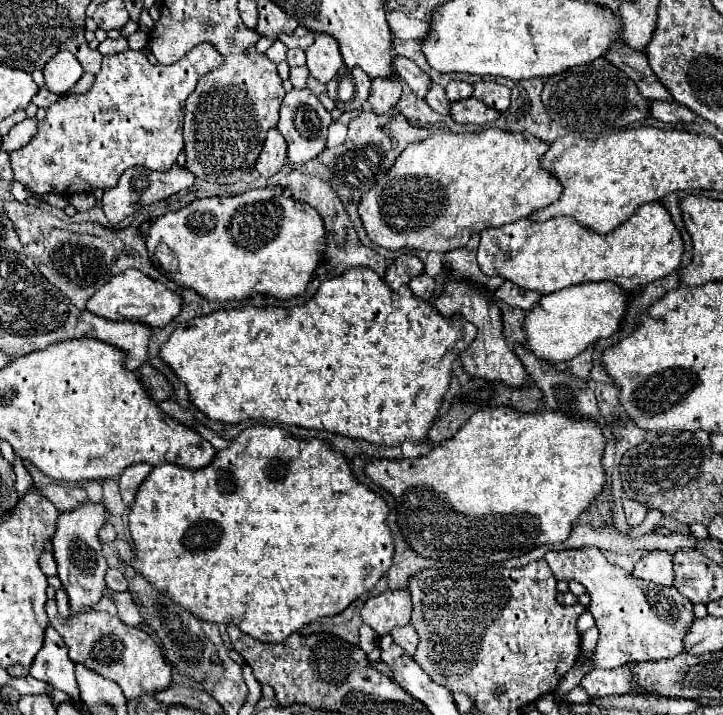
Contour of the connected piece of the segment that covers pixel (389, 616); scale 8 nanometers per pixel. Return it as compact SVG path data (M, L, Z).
M408 589L384 591L376 597L370 597L360 613L364 623L368 623L378 635L386 635L394 627L410 623L410 613L412 613L410 593Z

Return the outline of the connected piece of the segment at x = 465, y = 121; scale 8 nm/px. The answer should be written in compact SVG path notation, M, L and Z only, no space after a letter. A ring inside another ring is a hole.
M468 97L452 103L452 119L462 125L486 125L500 117L500 113L492 107L486 107L476 97Z

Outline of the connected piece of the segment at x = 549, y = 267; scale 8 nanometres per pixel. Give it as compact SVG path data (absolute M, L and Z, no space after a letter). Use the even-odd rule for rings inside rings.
M654 201L638 207L638 211L628 221L624 221L620 227L616 227L606 235L594 233L570 217L554 217L544 223L536 223L524 217L504 227L486 229L482 231L482 237L480 237L478 263L486 275L500 275L516 283L520 289L540 291L542 295L560 291L570 285L588 283L588 281L610 281L610 283L616 283L622 291L628 291L628 295L632 295L640 287L670 275L678 267L682 253L684 253L684 245L682 245L680 233L676 231L670 219L670 213L662 207L660 201Z

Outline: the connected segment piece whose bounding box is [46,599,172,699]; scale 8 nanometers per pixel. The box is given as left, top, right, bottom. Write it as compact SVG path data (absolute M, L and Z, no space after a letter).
M48 599L46 613L50 625L64 637L66 645L70 647L70 659L106 679L116 681L122 687L126 699L138 699L140 695L158 693L170 687L172 667L164 659L160 647L142 629L124 625L116 615L100 611L84 611L64 619L58 615L54 599Z

